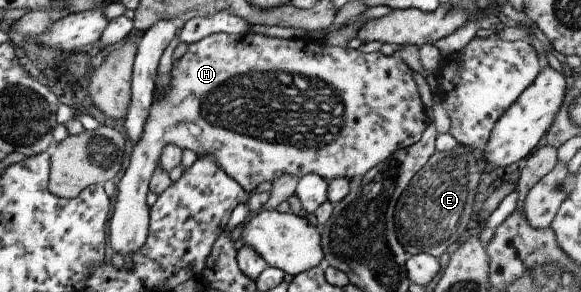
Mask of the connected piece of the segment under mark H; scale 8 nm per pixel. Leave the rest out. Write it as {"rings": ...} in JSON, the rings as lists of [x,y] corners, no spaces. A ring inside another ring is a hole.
{"rings":[[[252,31],[242,34],[210,33],[192,44],[188,44],[186,52],[172,61],[172,68],[169,71],[168,87],[164,89],[159,100],[152,98],[149,108],[149,116],[146,116],[146,122],[142,126],[140,140],[132,146],[130,156],[128,156],[128,166],[125,172],[115,182],[117,185],[116,198],[114,198],[114,208],[110,216],[110,225],[108,226],[108,242],[110,248],[120,256],[126,254],[132,255],[144,244],[147,230],[149,227],[149,207],[146,204],[146,193],[148,190],[150,176],[156,168],[156,162],[159,162],[159,156],[162,148],[166,144],[174,144],[178,148],[188,148],[196,154],[197,158],[202,158],[210,154],[218,168],[222,169],[230,178],[233,178],[240,184],[246,194],[250,194],[261,182],[272,182],[278,176],[290,175],[299,179],[308,173],[314,173],[321,176],[327,182],[334,178],[348,178],[350,181],[355,177],[366,174],[370,168],[381,163],[387,156],[390,156],[398,149],[409,147],[411,144],[420,140],[421,134],[426,128],[426,116],[424,106],[420,102],[416,84],[412,78],[412,70],[398,57],[398,54],[384,56],[380,51],[364,54],[356,49],[346,49],[345,47],[333,47],[324,44],[324,39],[299,38],[289,39],[271,38]]]}

